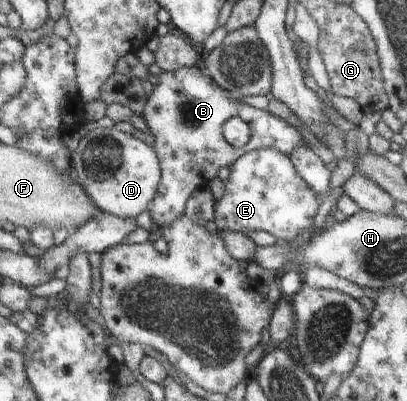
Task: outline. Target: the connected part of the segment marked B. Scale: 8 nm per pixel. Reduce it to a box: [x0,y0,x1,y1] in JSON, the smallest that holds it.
[142,65,308,227]

